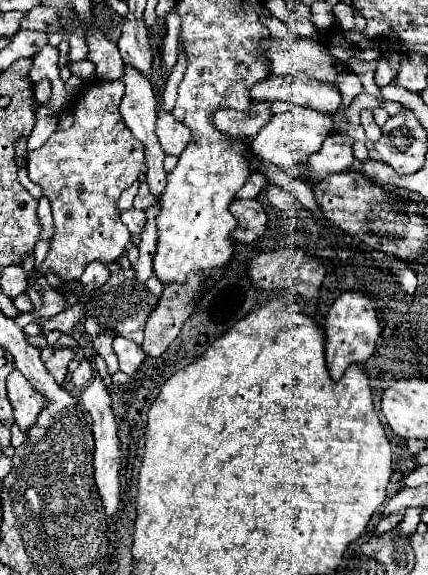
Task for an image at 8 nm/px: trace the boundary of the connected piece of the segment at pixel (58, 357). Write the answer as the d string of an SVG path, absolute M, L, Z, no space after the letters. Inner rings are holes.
M55 349L51 359L45 363L47 371L55 377L55 381L61 385L65 381L65 373L67 373L67 365L73 359L73 349Z

